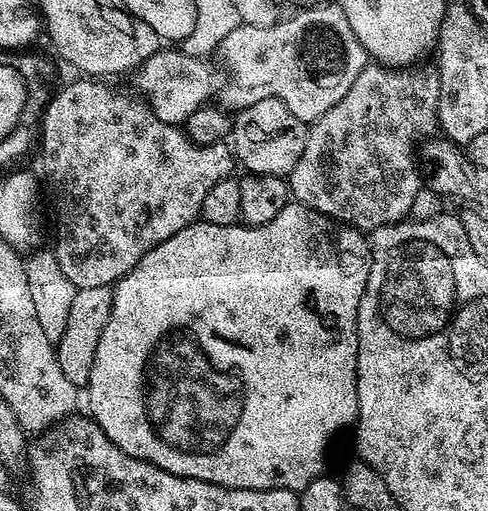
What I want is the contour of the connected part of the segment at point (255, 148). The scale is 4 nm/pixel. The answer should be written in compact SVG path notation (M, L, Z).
M264 98L252 106L241 109L234 116L232 129L232 149L237 163L247 168L246 172L258 178L268 176L289 177L290 171L300 162L300 154L304 154L308 125L284 102L276 98Z

